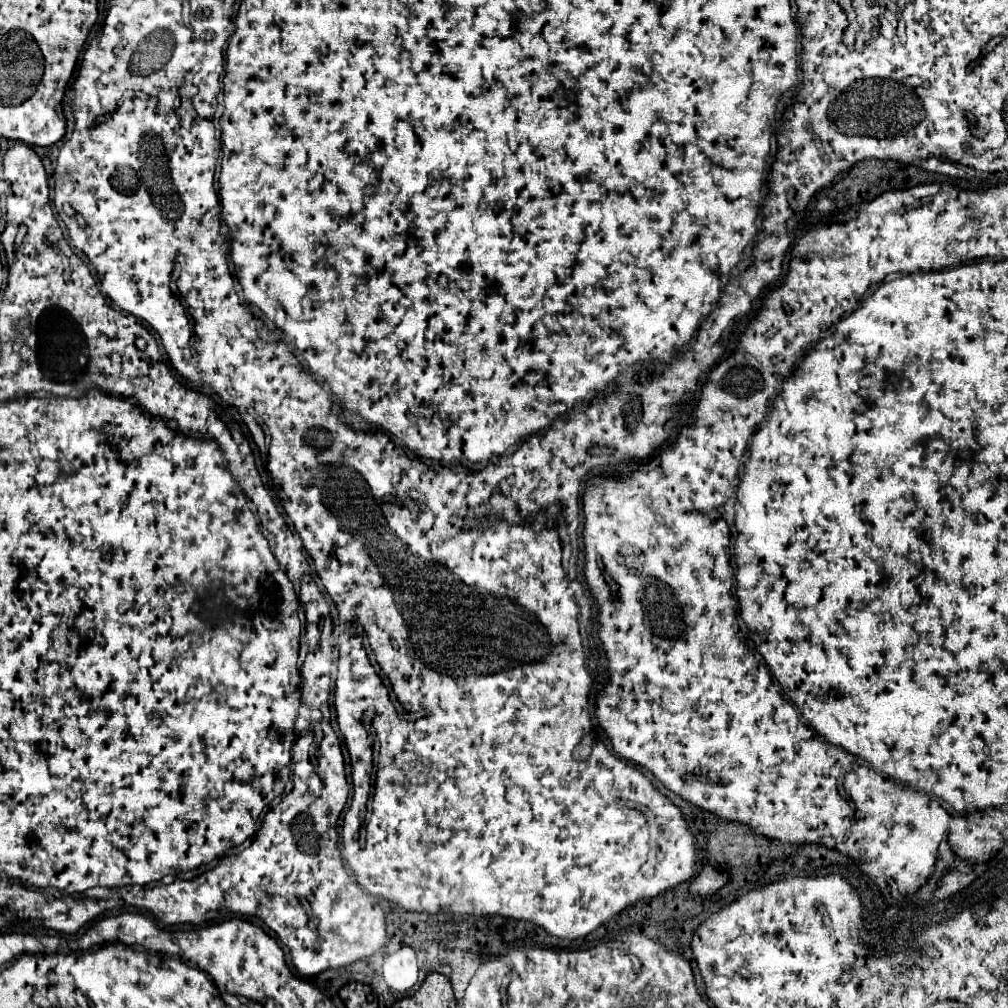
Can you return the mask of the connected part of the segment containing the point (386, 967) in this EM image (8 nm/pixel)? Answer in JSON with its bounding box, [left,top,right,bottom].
[383,947,417,991]

